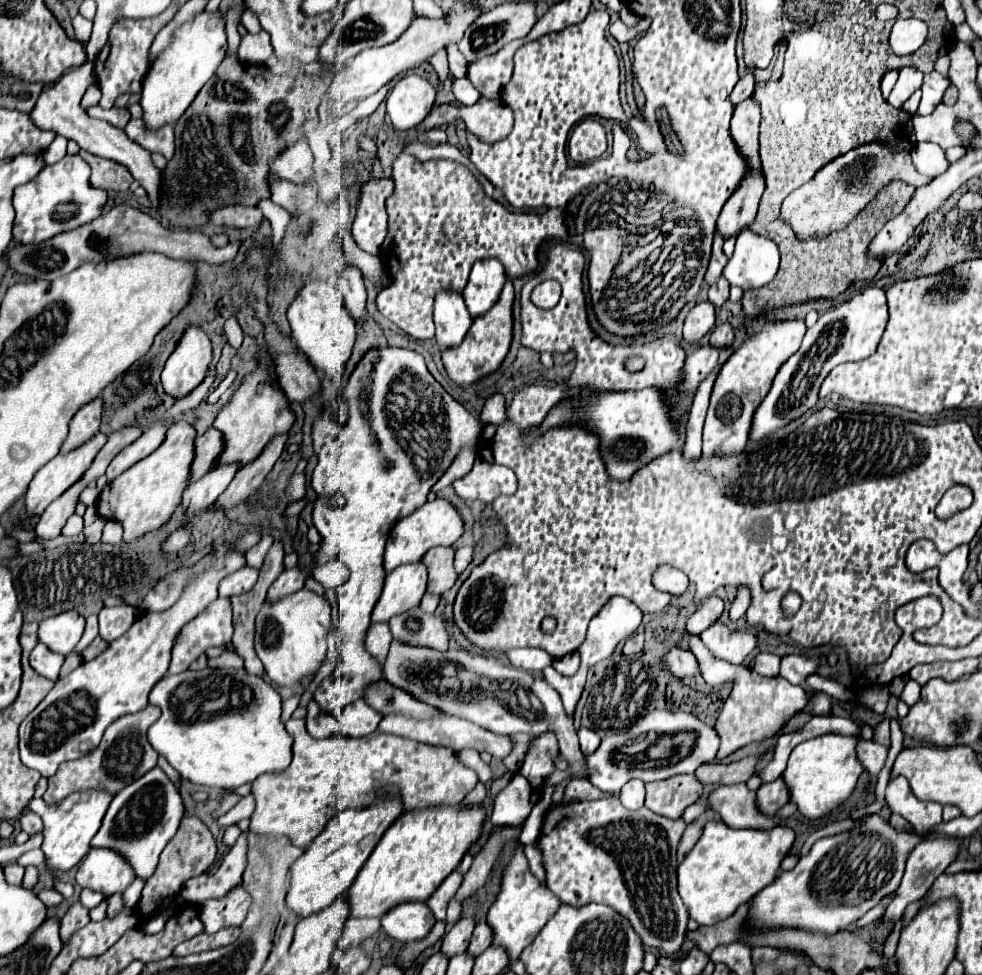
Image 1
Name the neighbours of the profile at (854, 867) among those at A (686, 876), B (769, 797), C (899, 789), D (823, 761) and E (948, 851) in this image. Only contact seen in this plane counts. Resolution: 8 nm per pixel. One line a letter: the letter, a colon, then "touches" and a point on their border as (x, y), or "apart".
A: touches (766, 886)
B: apart
C: touches (920, 832)
D: apart
E: touches (906, 862)

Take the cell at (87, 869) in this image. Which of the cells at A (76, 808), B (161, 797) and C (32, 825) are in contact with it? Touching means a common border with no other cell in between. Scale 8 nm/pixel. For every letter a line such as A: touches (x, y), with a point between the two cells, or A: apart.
A: touches (85, 856)
B: touches (118, 855)
C: apart

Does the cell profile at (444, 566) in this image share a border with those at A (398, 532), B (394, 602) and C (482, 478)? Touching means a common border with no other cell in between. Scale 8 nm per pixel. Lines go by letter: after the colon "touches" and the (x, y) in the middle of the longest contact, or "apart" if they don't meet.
A: touches (433, 547)
B: touches (427, 574)
C: apart

